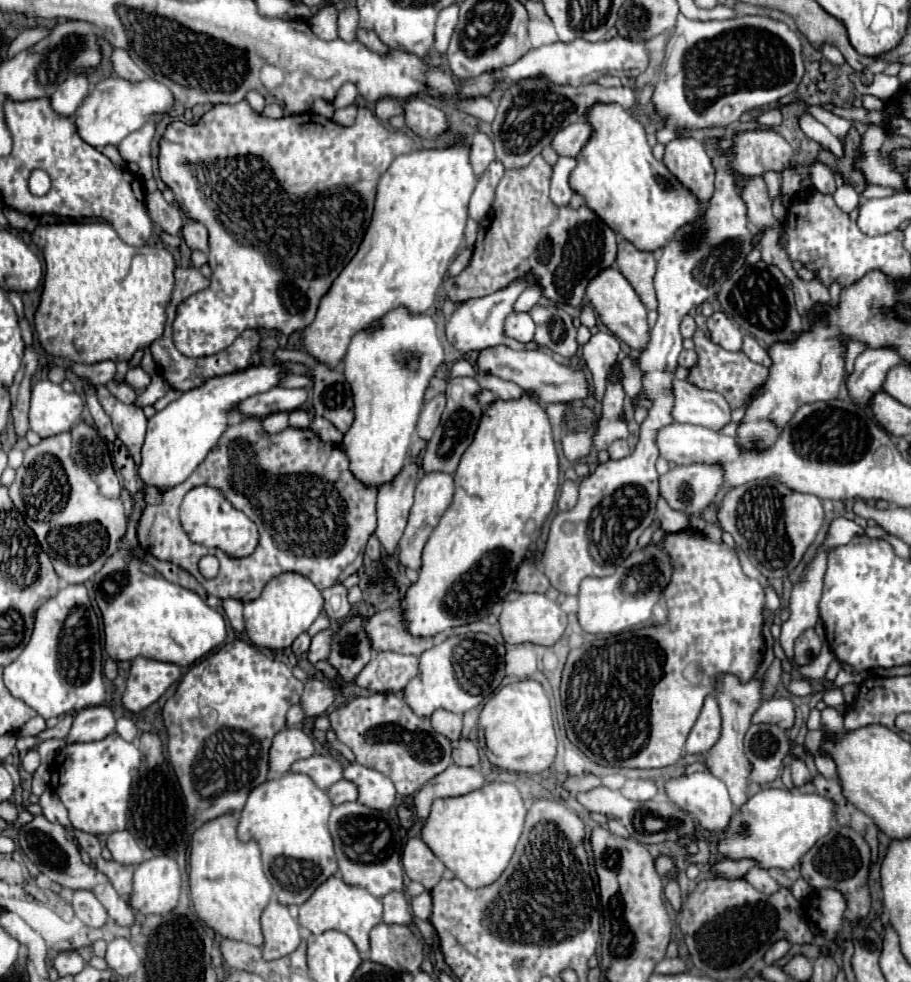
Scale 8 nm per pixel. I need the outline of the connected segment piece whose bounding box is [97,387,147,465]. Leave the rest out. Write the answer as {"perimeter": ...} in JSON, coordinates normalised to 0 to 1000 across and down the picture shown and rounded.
{"perimeter":[[[106,394],[109,408],[115,416],[115,421],[124,427],[124,437],[128,445],[135,449],[135,453],[146,463],[148,471],[155,471],[155,455],[159,447],[161,437],[161,425],[155,414],[150,412],[137,412],[131,406],[126,406],[117,394]]]}

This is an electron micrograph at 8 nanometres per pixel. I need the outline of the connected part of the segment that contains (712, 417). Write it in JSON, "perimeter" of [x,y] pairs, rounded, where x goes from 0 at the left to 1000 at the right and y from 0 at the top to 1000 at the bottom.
{"perimeter":[[[741,388],[741,414],[739,427],[743,431],[772,433],[783,439],[791,439],[802,431],[802,414],[794,402],[776,396],[767,396],[756,388]]]}

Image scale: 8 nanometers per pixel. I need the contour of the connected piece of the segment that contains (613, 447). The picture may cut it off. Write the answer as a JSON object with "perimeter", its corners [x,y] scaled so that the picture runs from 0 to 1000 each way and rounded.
{"perimeter":[[[677,447],[677,449],[673,449],[666,455],[666,461],[668,461],[671,467],[682,467],[682,465],[688,465],[693,461],[693,457],[690,457],[690,453],[688,453],[686,447]]]}

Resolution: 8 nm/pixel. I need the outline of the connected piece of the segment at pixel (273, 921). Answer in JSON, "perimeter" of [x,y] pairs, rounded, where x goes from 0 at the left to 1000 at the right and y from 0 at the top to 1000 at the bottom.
{"perimeter":[[[297,918],[286,932],[289,948],[289,977],[306,977],[322,970],[330,958],[328,942],[317,932],[317,926]]]}

